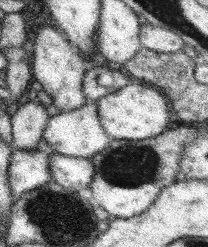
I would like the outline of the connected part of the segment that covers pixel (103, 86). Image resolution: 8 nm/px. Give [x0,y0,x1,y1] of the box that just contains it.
[82,66,129,103]

